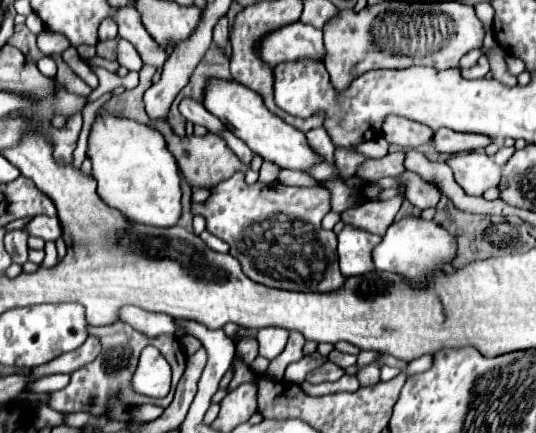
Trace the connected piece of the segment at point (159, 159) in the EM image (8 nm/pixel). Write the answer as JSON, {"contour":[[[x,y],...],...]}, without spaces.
{"contour":[[[99,116],[99,118],[95,118],[91,134],[89,134],[87,154],[91,156],[91,164],[93,164],[91,174],[97,180],[97,192],[105,204],[117,208],[123,216],[137,220],[141,224],[149,224],[149,226],[169,228],[179,222],[179,218],[181,218],[179,168],[177,168],[175,158],[167,150],[165,138],[157,130],[153,130],[151,126],[145,126],[145,124],[139,124],[135,120],[127,120],[127,118]]]}

